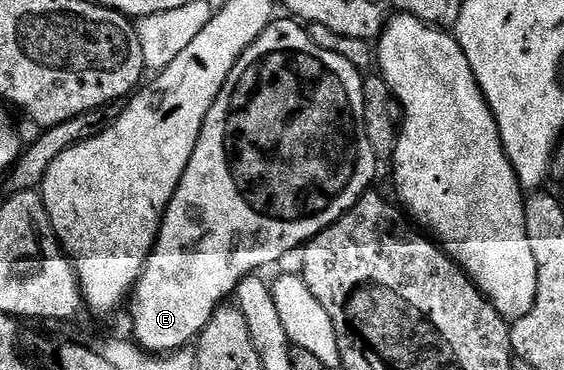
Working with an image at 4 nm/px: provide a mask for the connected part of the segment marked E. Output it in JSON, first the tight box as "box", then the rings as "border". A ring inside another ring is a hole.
{"box":[133,17,377,353],"border":[[[291,17],[276,18],[265,29],[265,33],[261,33],[259,40],[247,48],[247,52],[237,61],[233,73],[229,73],[221,93],[216,97],[215,103],[205,117],[199,140],[193,149],[193,157],[181,177],[175,195],[169,201],[167,211],[163,214],[163,223],[159,226],[159,238],[155,241],[155,248],[147,260],[143,276],[133,288],[133,303],[135,299],[133,339],[144,351],[174,353],[194,344],[216,309],[234,296],[243,278],[262,272],[264,270],[262,267],[285,258],[290,251],[298,252],[309,240],[316,239],[325,228],[338,221],[364,193],[372,190],[374,183],[371,182],[375,179],[377,160],[373,153],[373,145],[369,145],[369,137],[365,137],[363,81],[364,76],[356,67],[349,65],[345,57],[337,57],[337,53],[329,53],[321,49],[321,45],[313,45],[306,26]]]}

